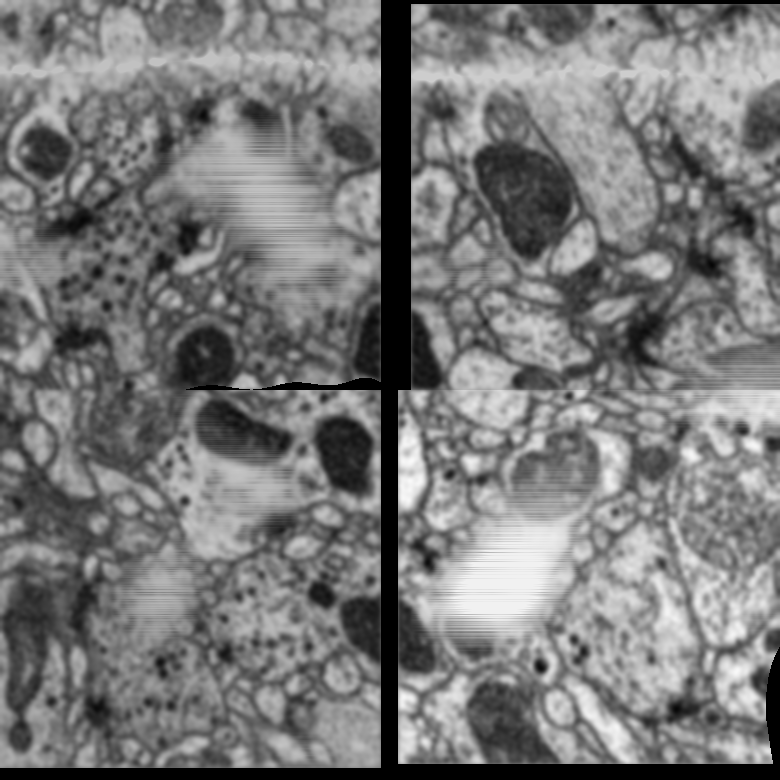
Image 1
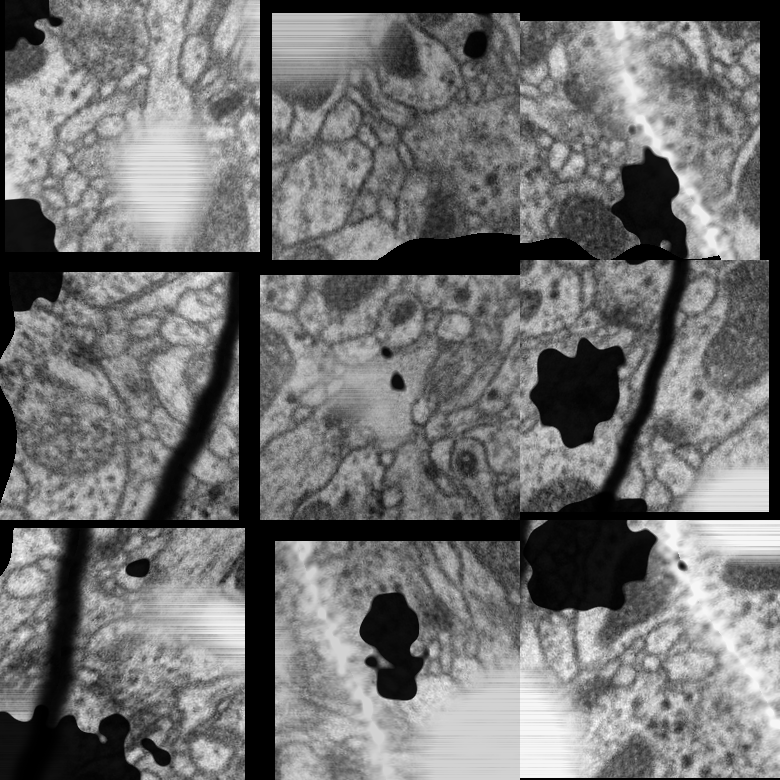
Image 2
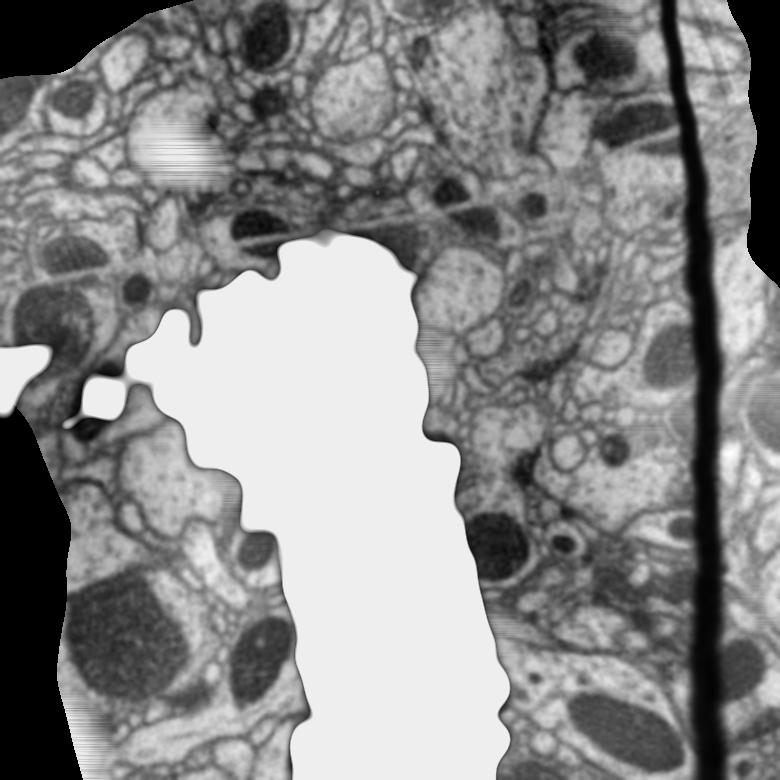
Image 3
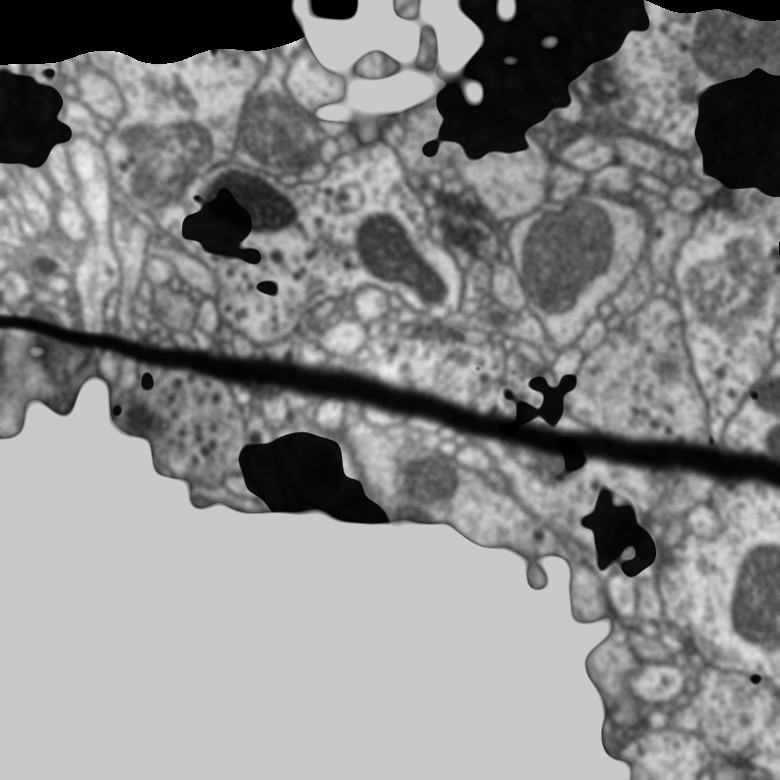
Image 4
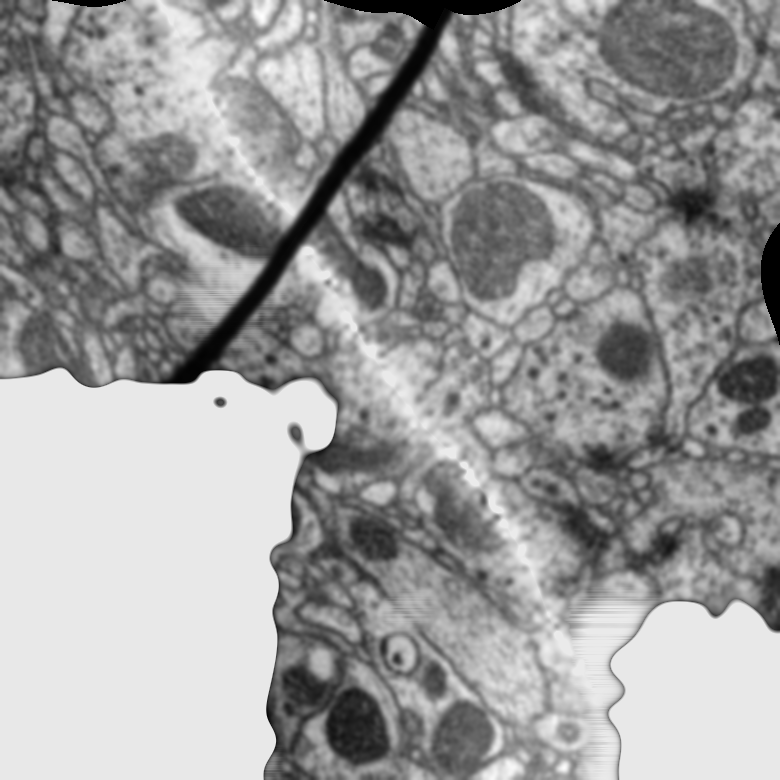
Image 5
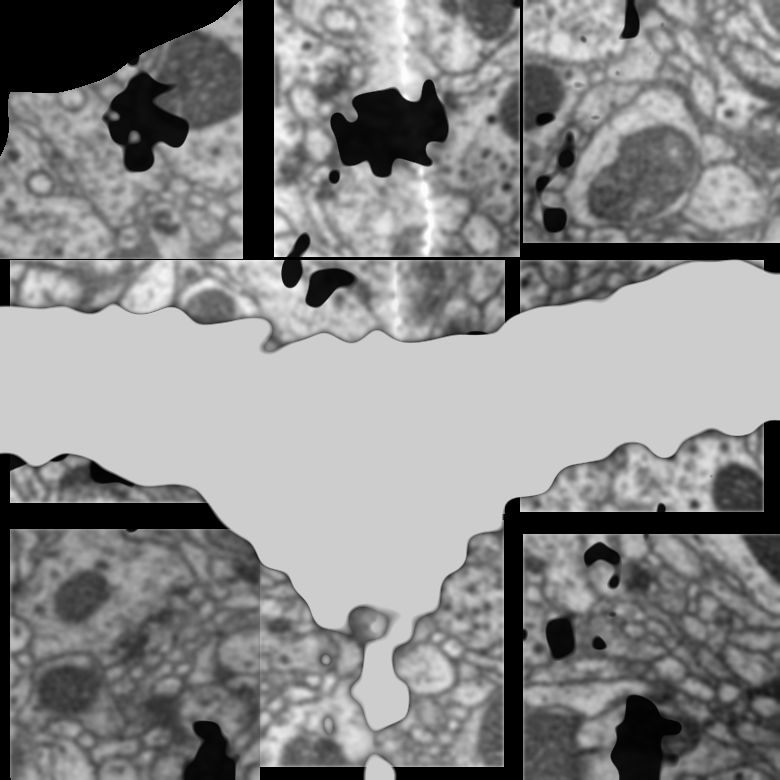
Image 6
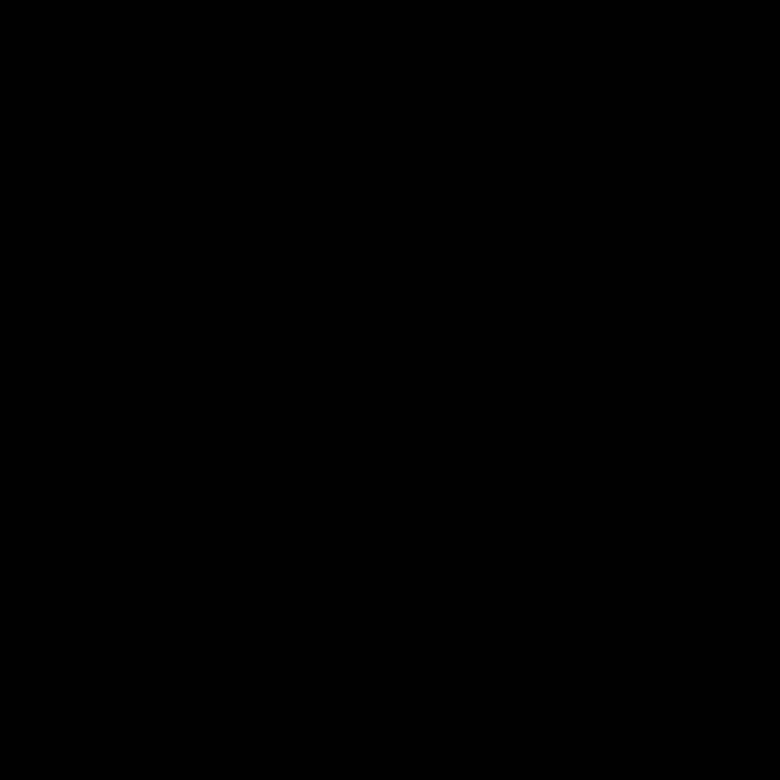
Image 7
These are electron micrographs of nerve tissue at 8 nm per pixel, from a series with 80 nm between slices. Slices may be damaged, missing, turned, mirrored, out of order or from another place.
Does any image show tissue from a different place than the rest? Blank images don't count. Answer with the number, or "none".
3

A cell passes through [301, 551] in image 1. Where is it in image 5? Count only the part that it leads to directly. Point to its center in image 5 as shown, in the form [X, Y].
[307, 340]

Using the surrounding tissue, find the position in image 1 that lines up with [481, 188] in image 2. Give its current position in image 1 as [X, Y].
[337, 326]

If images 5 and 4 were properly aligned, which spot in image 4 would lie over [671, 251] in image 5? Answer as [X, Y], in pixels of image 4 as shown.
[713, 259]

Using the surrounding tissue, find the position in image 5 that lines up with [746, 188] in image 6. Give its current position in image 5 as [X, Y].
[440, 134]

